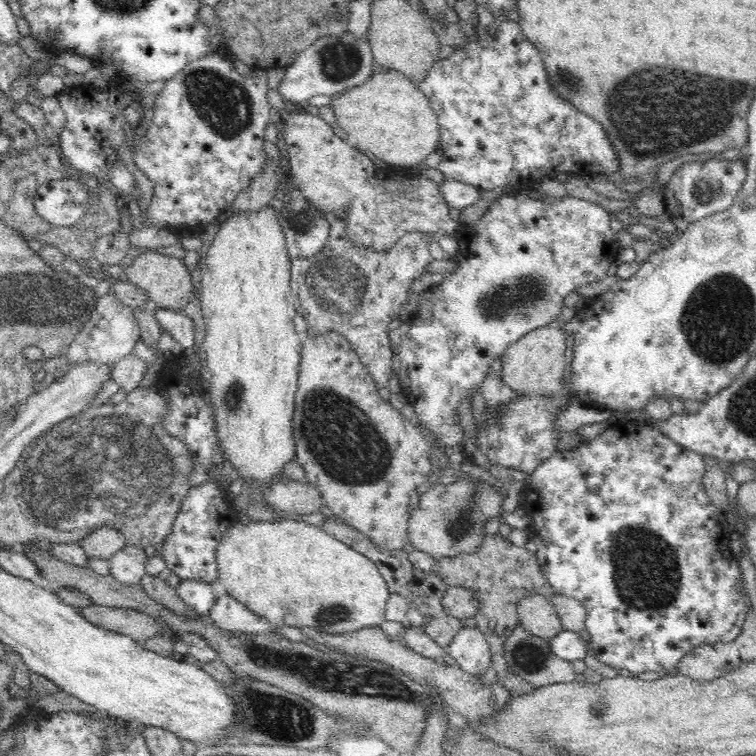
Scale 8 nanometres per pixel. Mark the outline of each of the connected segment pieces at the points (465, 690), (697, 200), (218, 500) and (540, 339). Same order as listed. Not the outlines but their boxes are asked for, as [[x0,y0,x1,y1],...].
[[300,625,512,724],[664,159,747,223],[160,480,239,583],[501,324,566,396]]

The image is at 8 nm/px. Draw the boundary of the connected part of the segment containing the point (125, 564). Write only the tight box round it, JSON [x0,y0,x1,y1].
[109,543,147,586]

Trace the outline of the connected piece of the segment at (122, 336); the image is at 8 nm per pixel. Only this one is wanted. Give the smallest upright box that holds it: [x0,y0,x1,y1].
[66,291,141,366]

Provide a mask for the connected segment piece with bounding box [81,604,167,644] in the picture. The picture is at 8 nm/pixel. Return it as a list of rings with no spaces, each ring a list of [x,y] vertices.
[[[93,604],[81,613],[88,622],[133,638],[139,644],[167,631],[165,626],[153,616],[131,608],[112,608]]]

